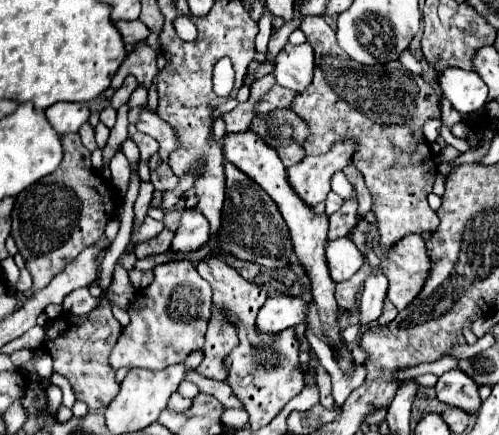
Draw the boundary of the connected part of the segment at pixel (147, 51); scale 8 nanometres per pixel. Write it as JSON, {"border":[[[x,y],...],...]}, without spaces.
{"border":[[[139,42],[137,50],[133,50],[133,52],[127,56],[127,60],[121,64],[121,68],[119,68],[119,72],[115,74],[111,86],[113,86],[113,88],[119,88],[119,86],[123,84],[123,80],[125,80],[129,74],[133,74],[133,76],[137,78],[139,86],[143,86],[143,88],[149,90],[149,88],[151,88],[151,82],[153,82],[153,78],[155,78],[155,74],[157,74],[155,58],[157,58],[157,54],[155,54],[145,42]]]}

